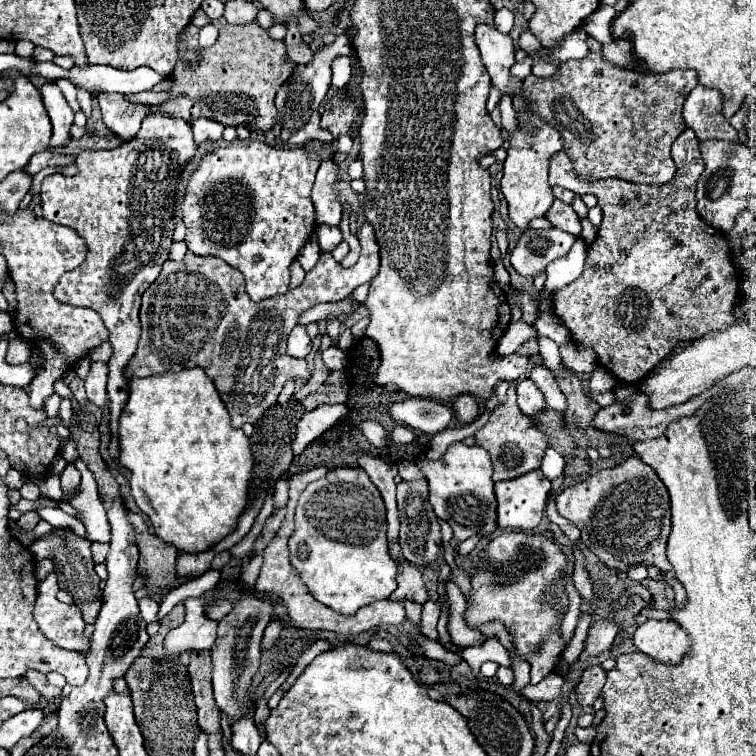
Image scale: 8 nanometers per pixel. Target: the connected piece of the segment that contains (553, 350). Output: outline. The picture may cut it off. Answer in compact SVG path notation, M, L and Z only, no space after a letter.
M538 337L538 341L540 341L540 353L544 357L544 363L550 369L554 369L554 373L562 373L562 363L560 363L560 353L558 353L556 343L546 337Z

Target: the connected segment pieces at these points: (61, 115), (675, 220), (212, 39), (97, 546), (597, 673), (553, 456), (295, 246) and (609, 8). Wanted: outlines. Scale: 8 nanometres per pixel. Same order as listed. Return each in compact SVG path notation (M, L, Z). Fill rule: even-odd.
M48 81L44 85L38 87L42 93L42 101L46 105L46 111L50 115L52 121L52 139L50 139L50 147L58 147L64 145L70 139L70 125L74 123L74 111L70 109L70 105L66 103L64 95L60 93L60 89Z
M686 129L678 139L676 143L672 145L672 155L676 155L676 175L672 177L672 181L668 181L668 185L636 185L636 183L626 183L626 181L620 181L620 179L604 179L604 181L598 181L598 183L582 183L576 179L576 173L572 169L572 163L568 159L568 155L562 151L558 155L552 157L550 161L550 175L548 175L548 183L550 185L560 185L560 187L566 187L570 191L576 191L576 193L594 193L598 197L598 203L602 205L602 225L600 225L600 231L598 231L598 237L596 241L588 247L588 255L586 255L586 265L584 265L584 271L582 275L572 281L570 285L566 285L562 291L556 293L554 297L554 313L560 317L560 321L566 325L566 329L570 331L572 335L572 341L574 343L580 343L580 345L590 345L598 357L600 357L600 363L612 371L612 375L616 375L618 379L626 381L626 383L638 383L642 381L644 377L648 377L648 373L652 373L652 369L670 353L670 349L680 343L680 341L692 341L692 339L698 339L702 335L706 335L708 331L714 331L714 329L726 329L734 323L734 317L732 317L732 309L736 305L736 297L738 297L738 281L736 281L736 269L730 261L730 253L728 253L728 247L726 247L726 237L722 231L714 229L712 225L704 223L698 213L696 213L696 197L694 197L694 189L696 189L696 181L698 177L702 175L704 171L704 159L700 155L700 149L698 149L700 141L696 139L694 131L692 129Z
M206 25L200 29L200 47L214 45L218 39L218 29L214 25Z
M92 542L91 552L96 564L104 563L110 549L109 543Z
M600 663L588 667L582 673L580 683L576 685L576 695L578 695L580 705L592 705L594 703L594 699L600 695L602 687L606 683L606 675L608 675L608 671Z
M548 449L544 455L544 461L542 461L544 475L548 479L556 479L562 473L562 467L564 467L564 457L560 453L556 453L554 449Z
M250 141L214 149L198 163L198 169L188 181L188 193L182 203L182 221L186 225L184 241L188 249L196 255L220 257L228 265L240 269L252 301L286 293L290 283L290 265L316 227L310 191L318 167L318 155L304 147L276 149L262 141Z
M600 5L584 23L582 29L592 35L596 41L600 43L610 43L612 41L612 31L610 25L616 17L616 9L614 5Z

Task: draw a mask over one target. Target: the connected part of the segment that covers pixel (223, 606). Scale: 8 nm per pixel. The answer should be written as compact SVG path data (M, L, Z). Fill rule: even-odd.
M218 601L218 603L214 603L214 605L210 605L210 607L206 609L206 615L208 615L210 619L214 619L214 621L220 621L220 619L226 617L230 611L232 611L232 603L228 603L228 601Z

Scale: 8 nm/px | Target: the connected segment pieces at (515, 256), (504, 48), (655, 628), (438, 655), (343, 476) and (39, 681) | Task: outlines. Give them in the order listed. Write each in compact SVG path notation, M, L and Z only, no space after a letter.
M528 229L512 249L510 263L520 275L536 277L548 267L548 263L568 255L572 243L574 237L560 229Z
M478 25L476 27L476 45L480 49L480 57L484 67L488 69L490 77L492 77L492 85L500 89L500 93L518 93L520 89L520 81L512 81L510 79L510 67L514 65L514 43L510 37L502 35L494 25Z
M648 619L634 631L634 645L652 659L674 665L690 647L688 633L674 621Z
M420 637L420 639L416 639L416 643L422 647L422 653L428 659L438 659L438 661L444 661L448 665L454 665L454 663L458 663L462 659L458 653L452 653L452 651L444 649L438 641L430 641L428 637Z
M332 469L326 477L310 483L296 507L296 529L288 541L290 565L296 569L308 591L324 605L352 615L372 601L388 599L396 589L396 565L388 555L384 501L364 469Z
M28 671L26 675L24 675L24 679L28 679L28 683L44 697L44 699L48 699L48 701L52 701L54 697L58 697L62 691L60 689L56 689L56 687L52 687L50 683L48 683L48 679L46 679L46 675L42 675L42 673L38 673L38 671Z

